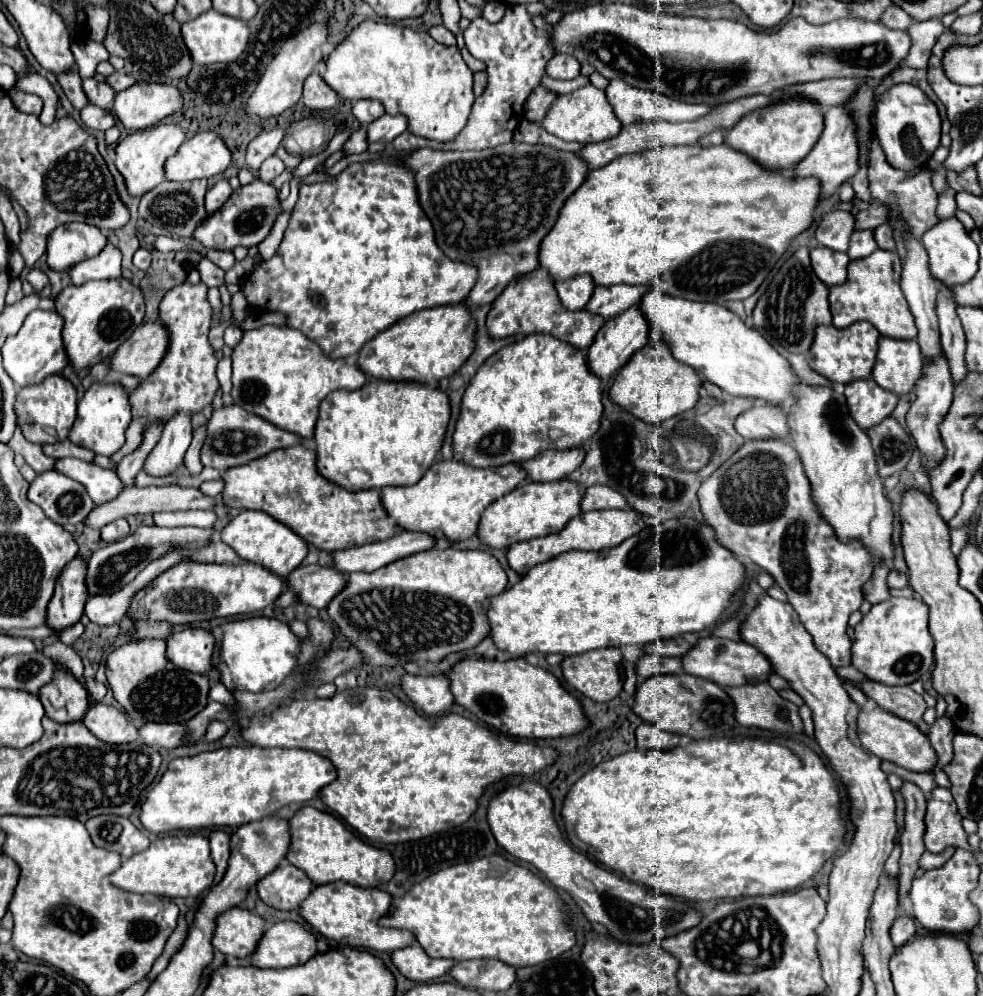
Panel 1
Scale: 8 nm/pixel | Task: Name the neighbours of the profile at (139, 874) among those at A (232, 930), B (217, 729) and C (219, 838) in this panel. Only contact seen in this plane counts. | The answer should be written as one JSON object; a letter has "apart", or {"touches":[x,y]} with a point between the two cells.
{"A":"apart","B":"apart","C":{"touches":[212,862]}}

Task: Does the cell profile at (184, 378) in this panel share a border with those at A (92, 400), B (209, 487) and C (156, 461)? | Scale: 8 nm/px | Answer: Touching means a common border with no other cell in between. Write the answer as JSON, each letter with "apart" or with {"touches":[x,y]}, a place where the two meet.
{"A":{"touches":[129,406]},"B":"apart","C":{"touches":[176,414]}}

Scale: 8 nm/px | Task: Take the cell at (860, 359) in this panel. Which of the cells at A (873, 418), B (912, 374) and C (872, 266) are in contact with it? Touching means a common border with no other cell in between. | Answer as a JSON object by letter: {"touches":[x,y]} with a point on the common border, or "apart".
{"A":{"touches":[856,380]},"B":{"touches":[875,357]},"C":{"touches":[859,320]}}

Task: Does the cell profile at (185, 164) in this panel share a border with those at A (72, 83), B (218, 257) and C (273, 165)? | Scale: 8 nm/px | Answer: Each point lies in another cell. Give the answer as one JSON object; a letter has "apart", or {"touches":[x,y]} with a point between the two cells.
{"A":"apart","B":"apart","C":"apart"}

